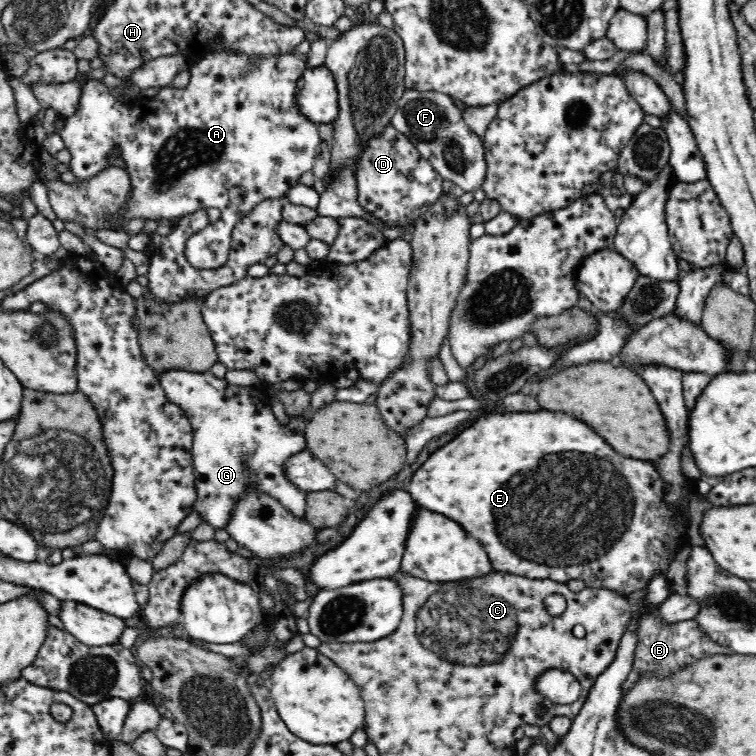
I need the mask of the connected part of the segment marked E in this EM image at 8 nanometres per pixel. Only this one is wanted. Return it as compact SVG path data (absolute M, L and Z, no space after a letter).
M540 409L540 412L489 413L477 416L472 421L470 428L466 428L464 432L460 432L458 436L438 448L420 466L420 470L414 472L410 486L408 486L408 492L412 494L412 498L416 500L418 506L424 506L424 508L440 512L440 514L448 514L448 518L456 520L458 524L462 524L466 528L466 532L470 532L474 538L478 538L484 544L496 571L508 571L518 576L526 576L532 579L550 579L561 583L568 583L570 580L582 580L586 587L607 588L627 597L634 591L646 588L649 580L658 571L668 569L670 562L677 554L676 550L684 545L682 544L684 540L687 541L686 531L688 526L683 526L681 522L684 521L685 523L689 520L688 502L689 498L696 493L695 483L686 480L688 492L682 498L682 502L674 504L674 506L665 504L665 500L663 500L666 485L658 474L655 464L644 462L644 460L624 458L618 452L614 452L602 440L602 436L598 436L584 422L572 418L564 412L550 412L550 410Z

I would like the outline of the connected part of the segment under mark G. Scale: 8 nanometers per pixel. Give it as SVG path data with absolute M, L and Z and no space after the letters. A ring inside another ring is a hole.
M166 370L157 376L165 390L166 398L186 413L193 428L194 439L191 455L197 490L193 510L196 514L200 514L201 522L207 522L216 530L225 528L232 518L232 508L236 506L238 498L244 494L246 488L259 490L275 498L298 519L305 518L306 493L290 482L284 473L284 462L296 452L302 452L307 448L306 439L304 439L305 422L302 415L290 416L288 424L282 426L270 407L271 398L264 382L247 387L232 385L226 379L218 378L210 371L194 373L185 370Z

